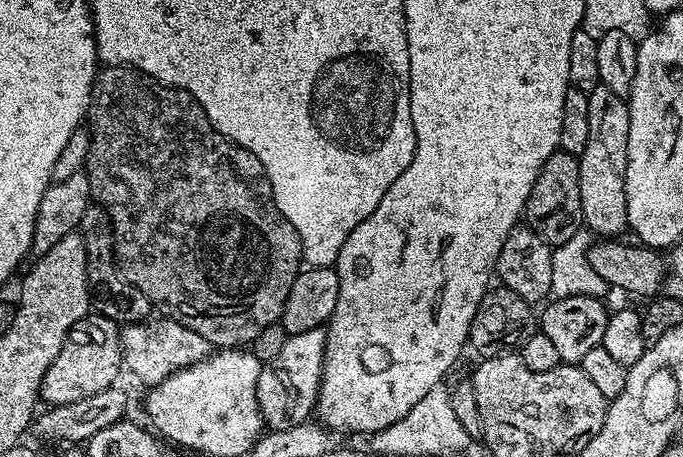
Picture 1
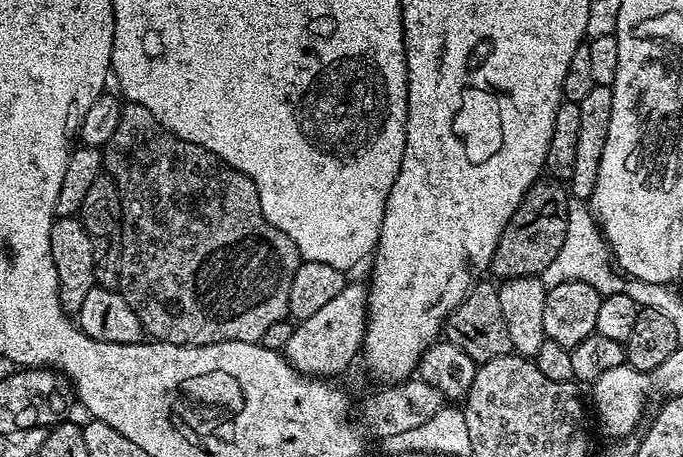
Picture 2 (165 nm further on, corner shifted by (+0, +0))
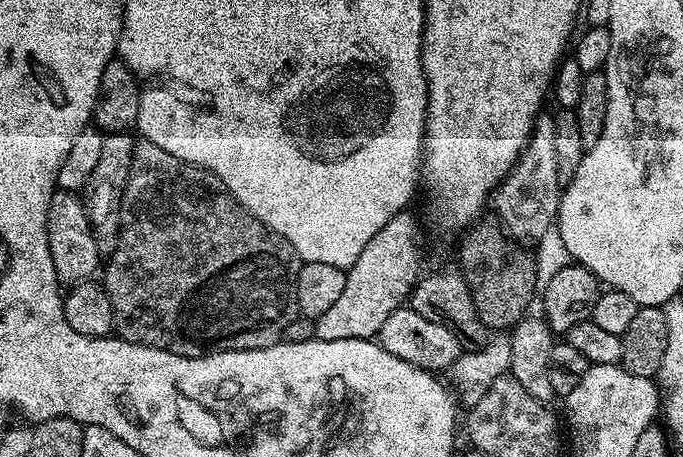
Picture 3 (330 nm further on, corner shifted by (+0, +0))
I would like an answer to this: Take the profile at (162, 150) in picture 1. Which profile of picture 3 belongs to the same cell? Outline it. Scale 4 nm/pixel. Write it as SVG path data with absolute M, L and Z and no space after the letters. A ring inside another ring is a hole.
M147 138L137 141L136 149L132 152L132 164L130 160L126 168L124 196L120 200L120 213L124 216L124 244L120 244L120 251L116 253L111 273L102 276L102 287L112 303L115 335L131 344L166 350L179 356L208 356L211 352L245 352L281 343L286 326L290 326L290 322L294 322L294 318L300 315L296 283L302 261L296 253L296 248L290 242L286 242L282 234L267 228L257 216L247 212L210 170L182 162L174 158L174 154L166 154L162 146L154 146L154 142Z

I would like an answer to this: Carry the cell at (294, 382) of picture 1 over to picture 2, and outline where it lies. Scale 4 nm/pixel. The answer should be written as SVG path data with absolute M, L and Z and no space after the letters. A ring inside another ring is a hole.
M345 283L343 290L330 301L327 306L322 306L315 312L310 314L310 318L299 321L293 327L290 334L290 342L286 342L283 348L283 355L289 364L296 369L297 372L313 378L336 378L339 372L344 372L352 364L352 359L361 355L364 346L364 331L368 325L368 290L362 283L352 284Z

